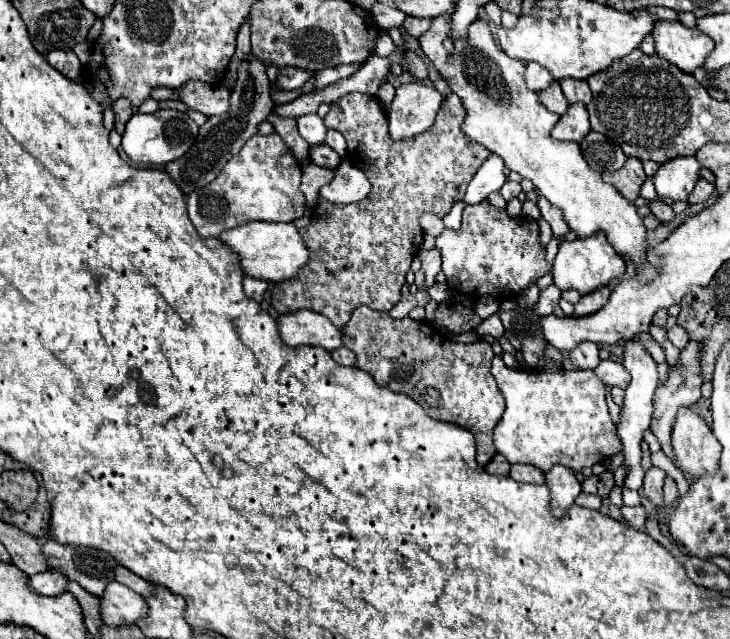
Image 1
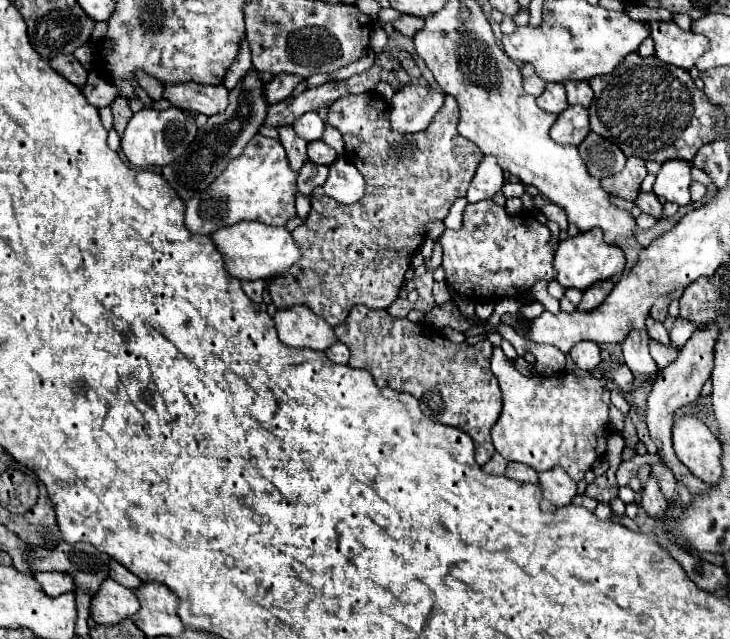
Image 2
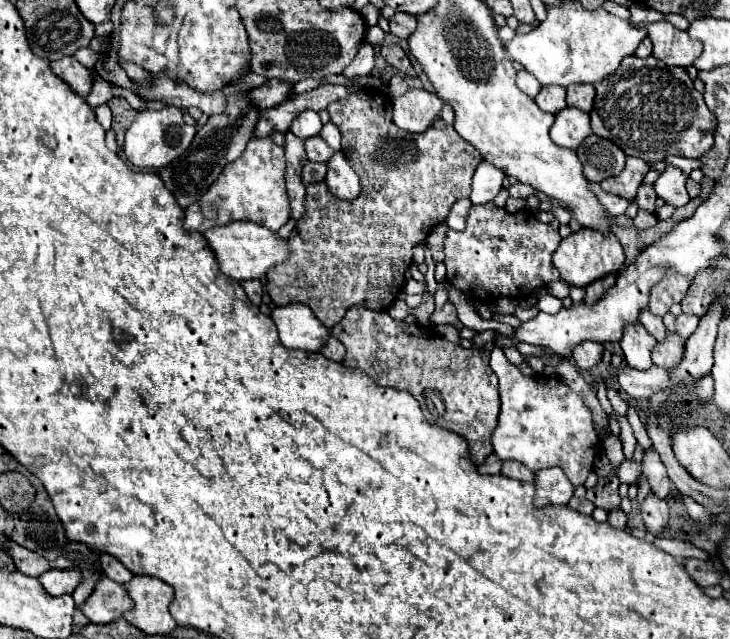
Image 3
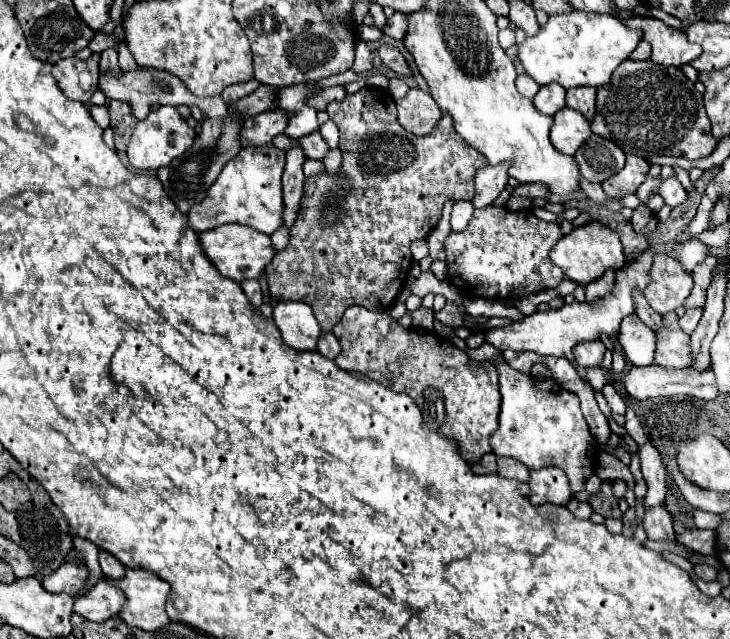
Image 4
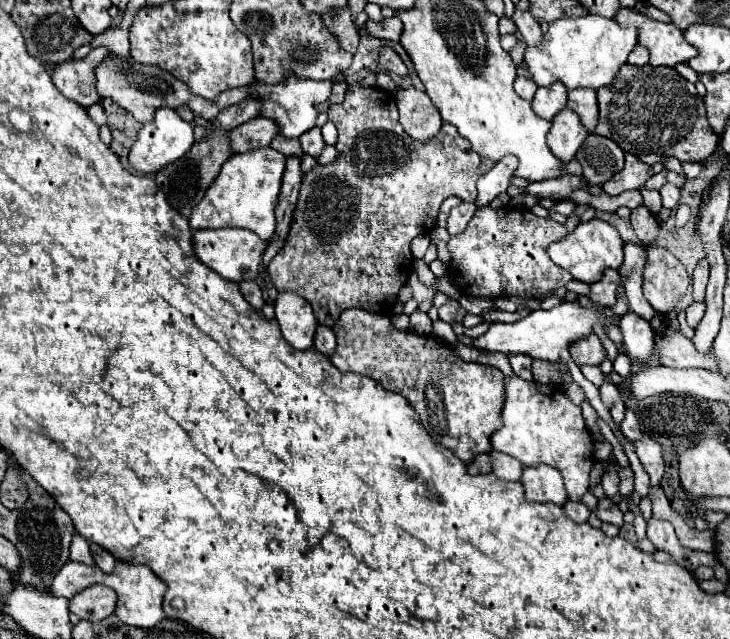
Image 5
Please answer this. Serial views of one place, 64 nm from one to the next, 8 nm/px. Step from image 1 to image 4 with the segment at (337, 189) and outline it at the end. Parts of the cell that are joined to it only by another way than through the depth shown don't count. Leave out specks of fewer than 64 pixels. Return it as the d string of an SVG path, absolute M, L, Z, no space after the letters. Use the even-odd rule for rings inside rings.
M332 148L322 158L322 164L324 164L324 168L326 168L328 174L340 174L340 160L342 160L342 152L338 148Z

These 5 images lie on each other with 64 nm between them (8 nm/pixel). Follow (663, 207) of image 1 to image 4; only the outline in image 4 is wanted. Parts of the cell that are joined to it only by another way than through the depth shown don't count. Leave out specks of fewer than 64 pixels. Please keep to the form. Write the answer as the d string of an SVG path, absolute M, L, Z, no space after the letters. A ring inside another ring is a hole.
M658 176L658 178L646 178L646 182L638 188L638 196L640 196L640 200L642 202L646 202L654 192L658 192L658 188L660 188L660 182L662 182L662 178Z

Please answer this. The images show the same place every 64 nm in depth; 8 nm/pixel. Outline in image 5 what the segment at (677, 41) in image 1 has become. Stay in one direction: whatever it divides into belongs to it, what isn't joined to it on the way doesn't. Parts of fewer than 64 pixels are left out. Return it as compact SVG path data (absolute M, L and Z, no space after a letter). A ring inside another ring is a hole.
M620 8L614 20L620 26L634 26L638 30L638 44L648 48L652 66L676 66L696 56L696 50L674 24L656 22L634 8Z

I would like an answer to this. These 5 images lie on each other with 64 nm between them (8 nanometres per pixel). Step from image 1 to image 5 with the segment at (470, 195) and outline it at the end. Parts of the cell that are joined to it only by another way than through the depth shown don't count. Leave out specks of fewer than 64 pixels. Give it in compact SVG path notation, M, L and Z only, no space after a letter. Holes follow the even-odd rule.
M504 156L504 160L500 160L490 172L480 176L476 206L488 206L500 192L506 192L516 168L516 156Z

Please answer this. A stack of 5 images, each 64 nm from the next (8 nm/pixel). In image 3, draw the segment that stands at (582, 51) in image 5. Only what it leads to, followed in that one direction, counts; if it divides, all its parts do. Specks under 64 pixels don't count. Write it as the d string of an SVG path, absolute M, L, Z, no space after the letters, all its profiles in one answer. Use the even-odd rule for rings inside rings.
M564 2L562 6L548 8L548 18L540 26L536 26L532 32L516 34L514 40L508 42L506 52L510 54L512 60L520 62L524 66L524 70L534 74L542 86L560 84L566 88L570 84L594 84L594 82L604 80L606 76L616 72L616 68L620 66L624 56L634 54L640 40L644 40L644 38L646 38L644 28L634 28L630 22L608 14L606 10L590 12L590 10L580 8L580 4L576 4L576 2Z

